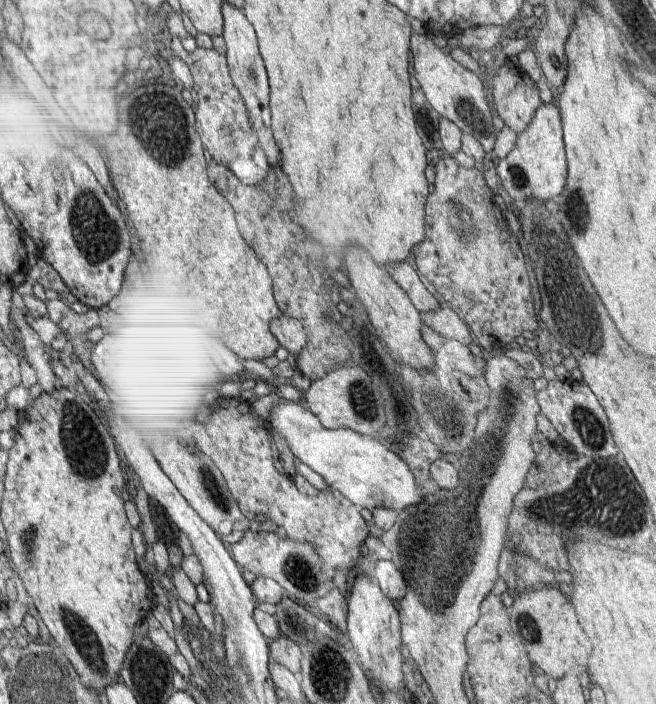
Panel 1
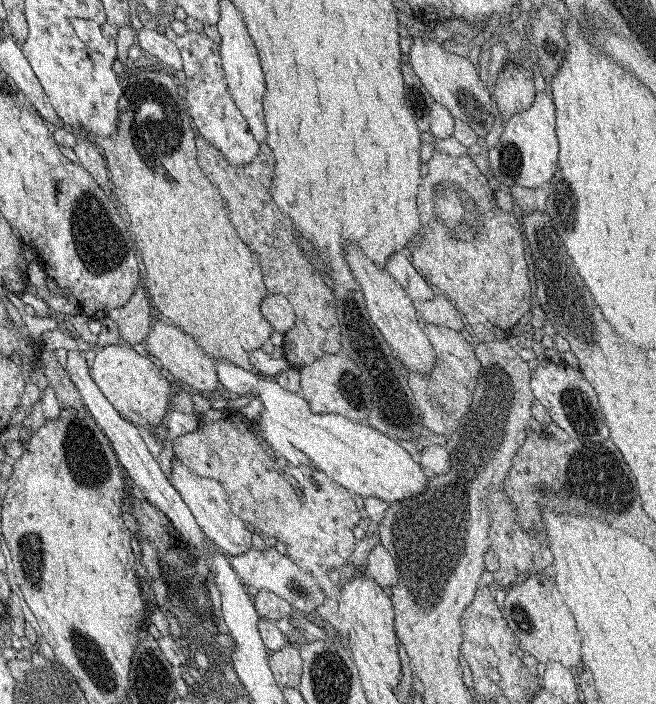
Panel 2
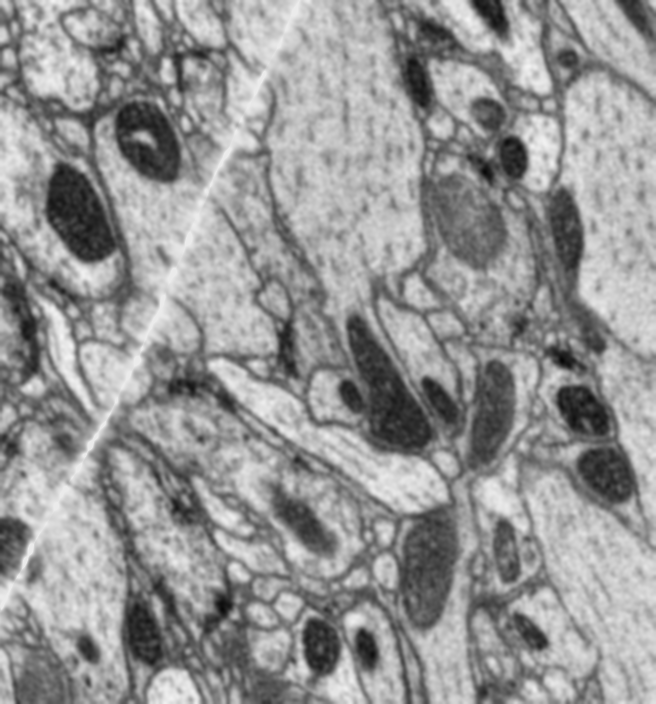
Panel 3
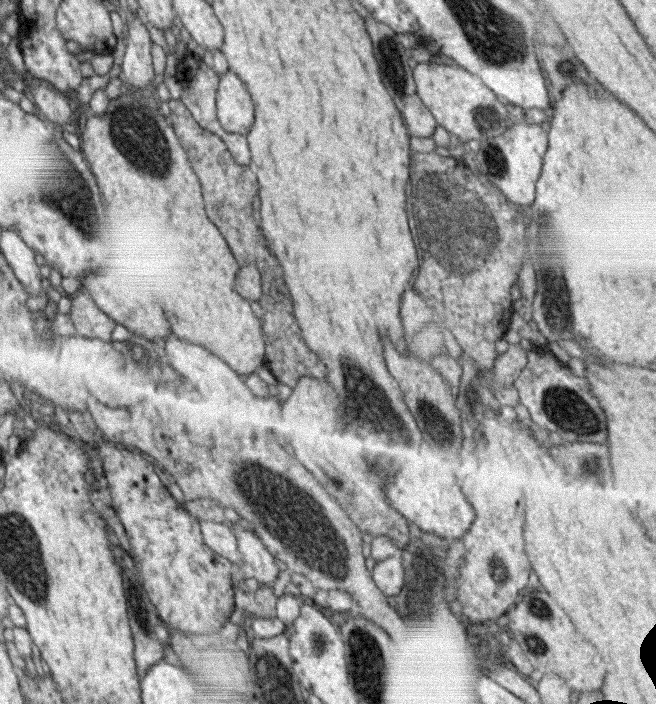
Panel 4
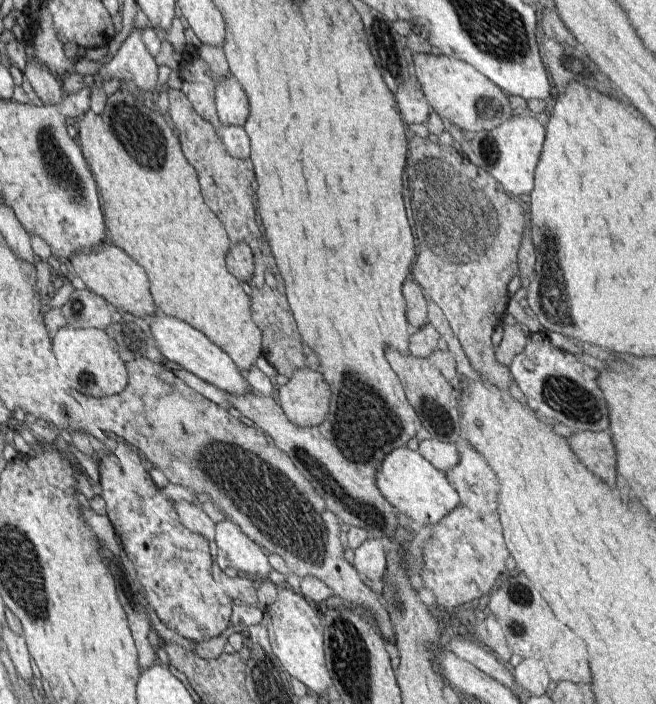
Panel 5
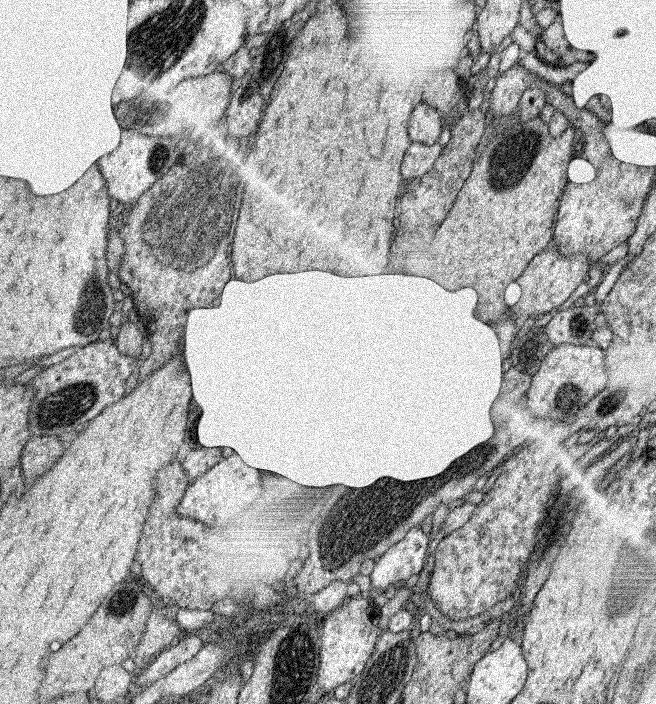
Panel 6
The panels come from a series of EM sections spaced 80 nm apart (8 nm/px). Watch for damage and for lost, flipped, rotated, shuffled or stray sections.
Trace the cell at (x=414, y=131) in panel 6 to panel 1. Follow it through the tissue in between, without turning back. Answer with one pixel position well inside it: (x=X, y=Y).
(x=245, y=61)

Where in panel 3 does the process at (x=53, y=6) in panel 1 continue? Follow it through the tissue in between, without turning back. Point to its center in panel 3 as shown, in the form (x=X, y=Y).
(x=56, y=70)

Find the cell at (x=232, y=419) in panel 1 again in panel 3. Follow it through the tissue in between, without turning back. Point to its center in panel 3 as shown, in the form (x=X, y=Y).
(x=320, y=525)

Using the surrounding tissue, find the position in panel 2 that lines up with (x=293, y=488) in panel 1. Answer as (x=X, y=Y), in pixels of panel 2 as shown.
(x=299, y=501)

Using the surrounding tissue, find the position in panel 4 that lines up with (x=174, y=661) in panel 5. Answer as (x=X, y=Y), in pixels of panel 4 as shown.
(x=173, y=651)

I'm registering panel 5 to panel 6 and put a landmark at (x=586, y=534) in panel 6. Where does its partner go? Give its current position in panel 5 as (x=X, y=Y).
(x=73, y=551)

